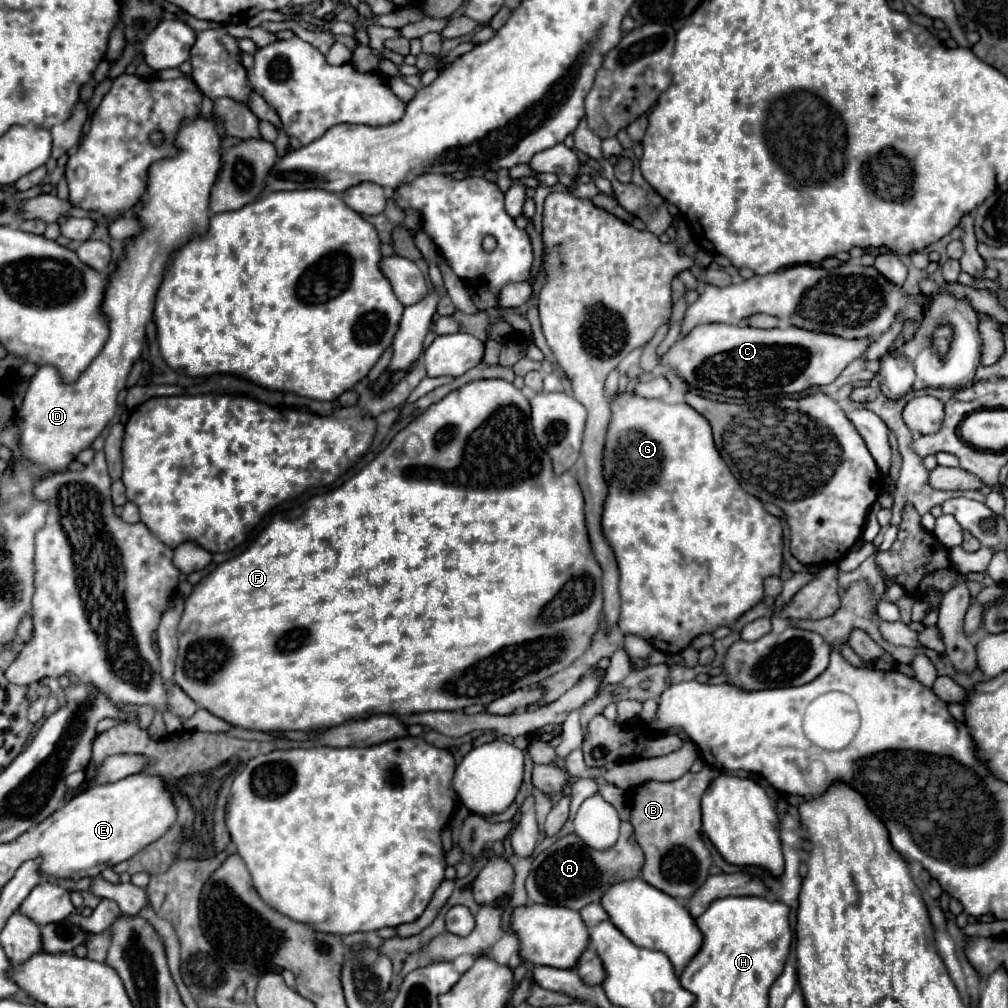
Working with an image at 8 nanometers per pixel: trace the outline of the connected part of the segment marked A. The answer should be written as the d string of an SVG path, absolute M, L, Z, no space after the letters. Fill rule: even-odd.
M628 821L622 823L618 843L608 851L596 851L580 841L580 837L566 835L546 851L534 857L530 875L526 879L526 893L532 903L542 905L562 905L580 911L588 903L598 903L602 893L616 881L632 879L640 875L644 863L644 853L640 845L632 837L632 825ZM590 883L590 891L588 891Z

